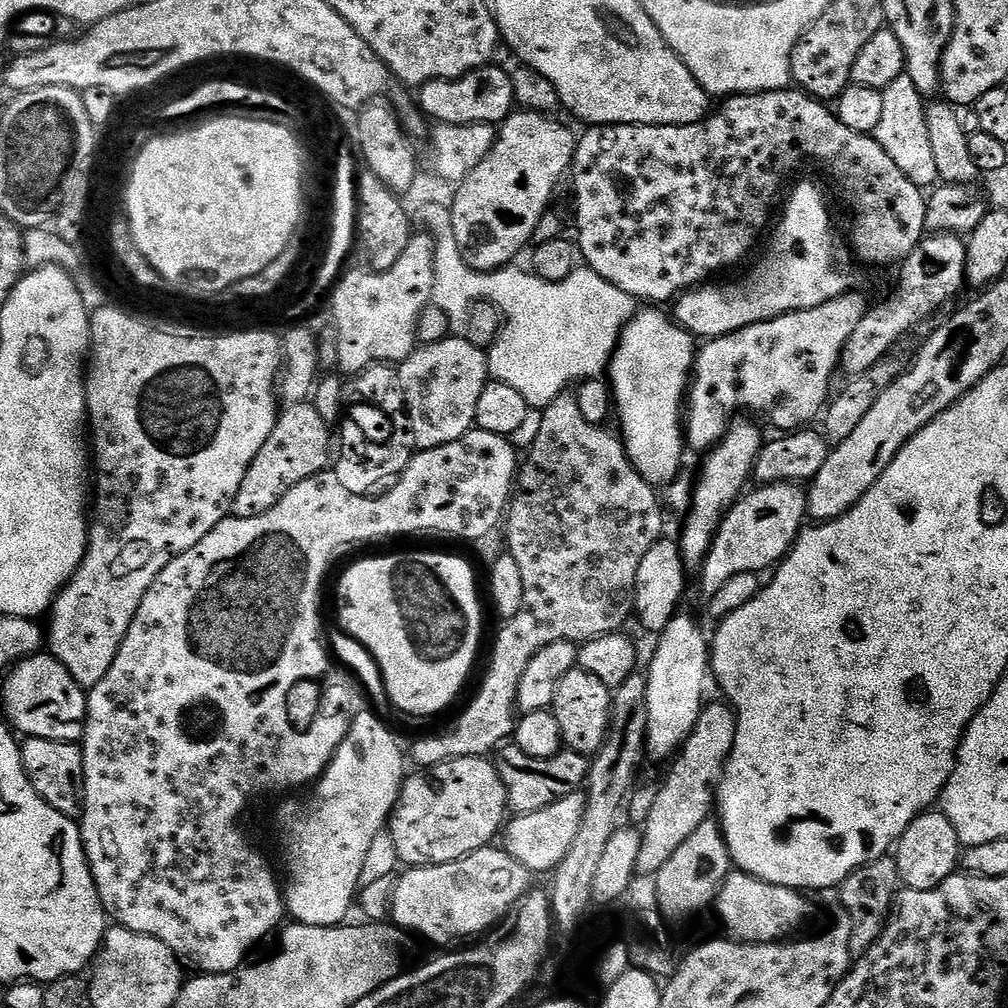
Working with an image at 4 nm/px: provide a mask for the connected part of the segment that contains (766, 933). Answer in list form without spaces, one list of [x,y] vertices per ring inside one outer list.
[[[733,871],[720,885],[714,897],[714,912],[720,915],[731,939],[741,944],[775,944],[787,942],[812,920],[816,908],[803,891],[762,882],[750,874]]]

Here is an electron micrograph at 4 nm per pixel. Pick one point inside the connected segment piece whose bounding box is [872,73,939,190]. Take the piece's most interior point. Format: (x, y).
(901, 132)

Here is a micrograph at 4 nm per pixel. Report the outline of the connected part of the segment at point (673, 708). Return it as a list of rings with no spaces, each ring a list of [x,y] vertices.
[[[677,614],[659,633],[656,653],[646,671],[646,698],[644,709],[648,712],[646,752],[656,760],[667,761],[675,757],[688,735],[698,722],[700,709],[706,703],[704,683],[710,680],[710,640],[692,616]]]

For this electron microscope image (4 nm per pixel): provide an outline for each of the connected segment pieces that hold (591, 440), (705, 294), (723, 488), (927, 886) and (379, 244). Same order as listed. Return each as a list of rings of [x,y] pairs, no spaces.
[[[568,390],[558,394],[558,398],[547,404],[539,416],[540,425],[528,452],[528,461],[519,465],[512,498],[506,509],[506,552],[516,559],[518,570],[522,570],[524,593],[520,612],[503,625],[505,628],[492,648],[492,661],[480,684],[480,693],[469,702],[456,729],[444,737],[432,736],[429,740],[418,741],[412,752],[410,748],[410,760],[416,763],[417,769],[432,768],[443,760],[463,756],[487,757],[495,753],[507,741],[504,739],[507,736],[509,739],[516,731],[518,682],[522,682],[522,673],[526,666],[530,666],[530,658],[534,658],[542,646],[550,646],[550,642],[583,642],[621,631],[628,616],[630,620],[634,612],[638,566],[642,566],[644,555],[665,535],[665,509],[661,497],[656,497],[657,489],[647,484],[629,462],[628,451],[619,435],[611,436],[607,427],[586,422],[582,410],[578,410],[575,395]]]
[[[804,180],[790,192],[776,229],[775,224],[771,229],[772,237],[764,257],[741,280],[732,280],[729,284],[705,282],[675,301],[674,319],[693,337],[725,336],[751,324],[773,320],[775,316],[822,306],[853,287],[851,278],[836,265],[836,252],[832,249],[832,216],[828,213],[823,190]]]
[[[736,418],[729,424],[726,434],[703,457],[704,473],[696,476],[692,490],[691,507],[684,517],[684,529],[680,532],[678,543],[680,556],[684,560],[684,567],[688,570],[698,570],[704,565],[706,554],[712,545],[712,539],[720,524],[724,521],[724,514],[740,499],[742,493],[749,487],[748,480],[753,479],[752,471],[760,449],[764,447],[765,437],[760,437],[760,428],[751,424],[751,419]]]
[[[929,810],[922,813],[918,818],[914,818],[914,822],[910,822],[910,826],[906,826],[906,830],[894,845],[894,859],[898,866],[901,885],[914,890],[934,890],[942,886],[946,878],[957,875],[961,851],[962,845],[954,825],[951,824],[950,818],[944,816],[943,811]]]
[[[369,170],[362,171],[360,186],[358,182],[358,203],[356,205],[355,235],[358,237],[358,252],[373,272],[385,272],[402,258],[402,250],[414,235],[408,212],[397,193],[391,192],[382,181]]]

